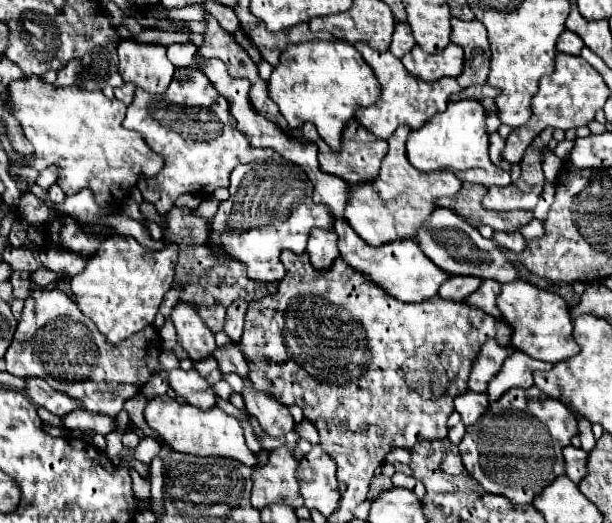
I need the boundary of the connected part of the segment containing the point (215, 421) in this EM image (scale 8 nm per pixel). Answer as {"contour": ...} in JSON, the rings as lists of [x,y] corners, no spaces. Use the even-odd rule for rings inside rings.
{"contour":[[[161,395],[147,403],[145,419],[149,427],[155,429],[159,437],[165,439],[179,453],[189,453],[197,457],[229,457],[247,467],[253,467],[257,463],[257,455],[245,443],[241,423],[235,417],[223,413],[219,407],[211,411],[201,411],[189,403],[179,405],[169,395]]]}

